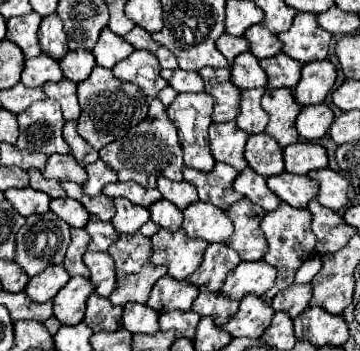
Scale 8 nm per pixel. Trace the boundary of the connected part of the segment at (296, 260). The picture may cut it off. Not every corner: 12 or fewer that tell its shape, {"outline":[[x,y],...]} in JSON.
{"outline":[[281,203],[263,217],[273,299],[313,255],[313,215]]}

